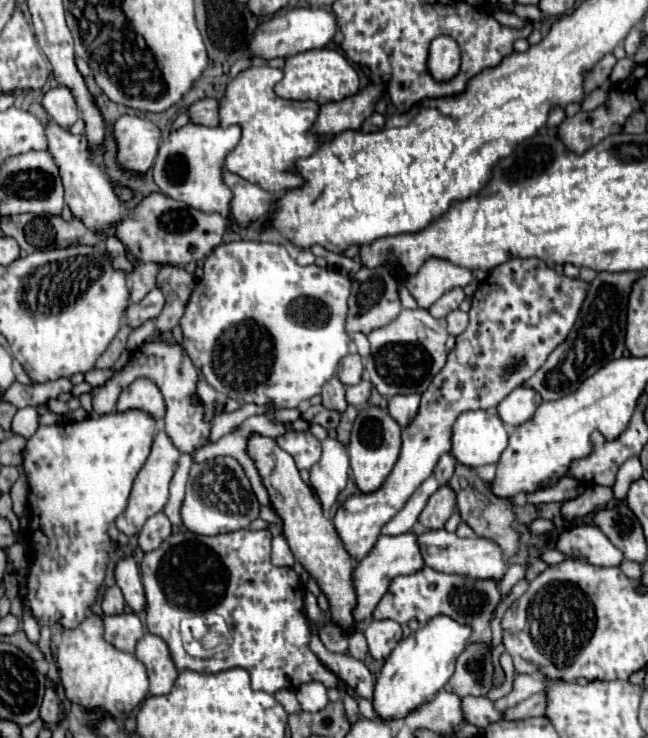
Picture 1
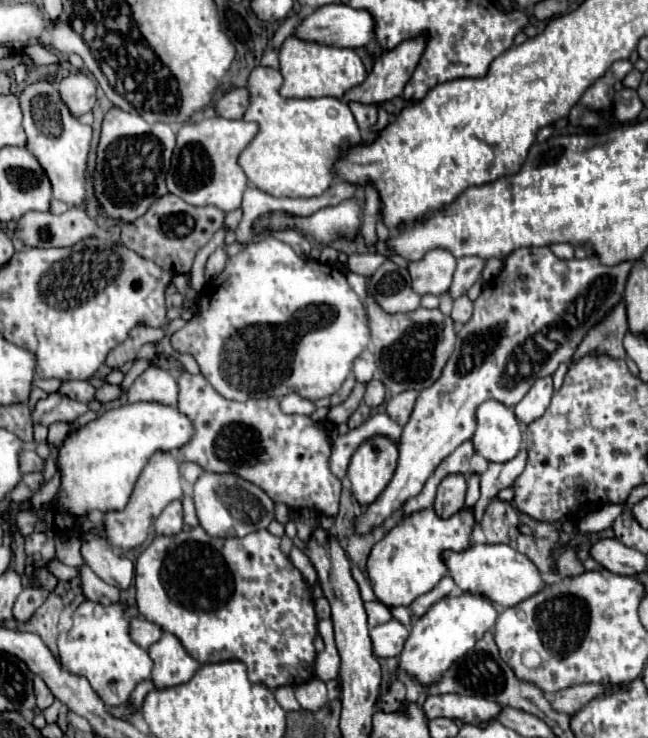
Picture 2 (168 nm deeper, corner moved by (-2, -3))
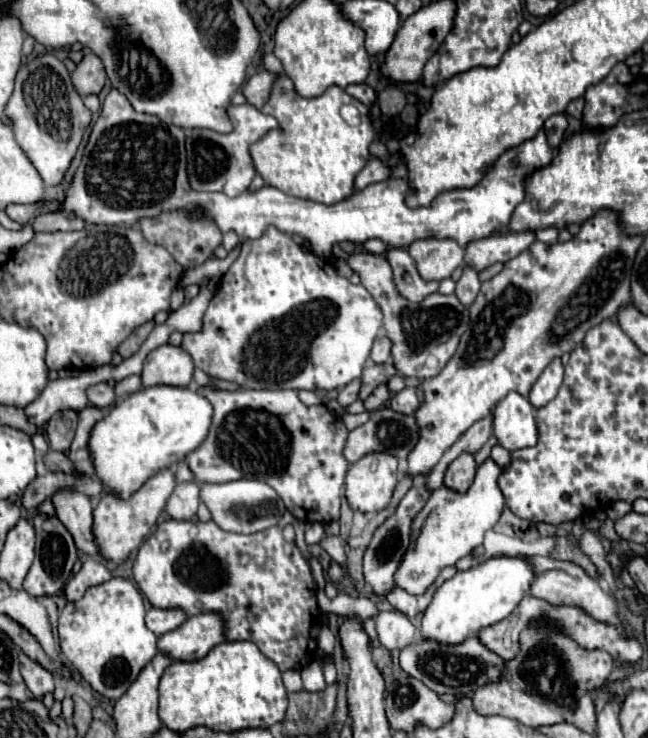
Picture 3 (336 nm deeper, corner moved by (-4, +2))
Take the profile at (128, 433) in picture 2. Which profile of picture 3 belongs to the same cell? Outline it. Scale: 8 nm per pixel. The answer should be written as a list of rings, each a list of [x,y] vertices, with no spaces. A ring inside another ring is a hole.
[[[151,386],[141,388],[139,392],[131,394],[129,398],[121,400],[111,412],[97,422],[93,428],[93,438],[89,438],[89,446],[93,446],[93,464],[97,470],[97,476],[109,486],[111,492],[119,494],[121,498],[127,498],[135,490],[139,490],[153,474],[157,474],[163,468],[175,466],[181,458],[185,458],[189,452],[193,452],[209,434],[213,418],[213,406],[211,402],[199,394],[197,388],[191,386]]]

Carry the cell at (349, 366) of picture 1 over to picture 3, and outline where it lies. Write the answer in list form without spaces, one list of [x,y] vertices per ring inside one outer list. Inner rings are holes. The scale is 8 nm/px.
[[[377,338],[375,344],[373,344],[373,350],[371,350],[371,360],[377,362],[377,364],[383,364],[383,362],[389,362],[391,360],[391,340],[389,338]]]

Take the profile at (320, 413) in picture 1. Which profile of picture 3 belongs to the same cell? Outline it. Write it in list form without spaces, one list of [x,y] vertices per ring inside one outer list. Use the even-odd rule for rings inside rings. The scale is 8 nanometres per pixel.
[[[393,362],[369,364],[363,372],[363,378],[361,378],[361,400],[365,400],[379,384],[385,384],[395,374],[397,374],[397,368]]]

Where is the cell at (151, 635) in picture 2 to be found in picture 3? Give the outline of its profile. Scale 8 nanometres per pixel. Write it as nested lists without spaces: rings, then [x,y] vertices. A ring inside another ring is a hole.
[[[151,606],[151,608],[147,610],[147,616],[145,616],[145,622],[147,622],[149,630],[155,632],[157,638],[161,638],[163,634],[167,634],[167,632],[179,628],[185,620],[187,620],[187,614],[185,614],[185,610],[181,610],[181,608],[161,610],[161,608]]]

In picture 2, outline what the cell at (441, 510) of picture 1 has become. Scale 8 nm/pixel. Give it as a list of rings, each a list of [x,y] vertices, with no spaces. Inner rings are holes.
[[[449,475],[439,483],[437,489],[437,499],[435,499],[435,513],[443,519],[459,513],[463,509],[465,501],[465,491],[467,491],[467,481],[463,475]]]

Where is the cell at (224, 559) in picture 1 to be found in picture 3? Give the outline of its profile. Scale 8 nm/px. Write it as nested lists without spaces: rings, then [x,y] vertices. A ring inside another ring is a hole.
[[[167,520],[143,542],[133,560],[133,580],[145,598],[157,608],[181,608],[189,616],[199,612],[221,612],[227,620],[227,640],[249,640],[273,660],[281,672],[301,670],[317,654],[317,636],[321,630],[321,610],[317,606],[317,584],[311,576],[309,562],[293,542],[283,538],[283,530],[273,526],[251,536],[221,530],[209,522]],[[163,544],[169,544],[163,550]],[[311,628],[311,632],[309,632]],[[311,636],[311,640],[309,640]]]

